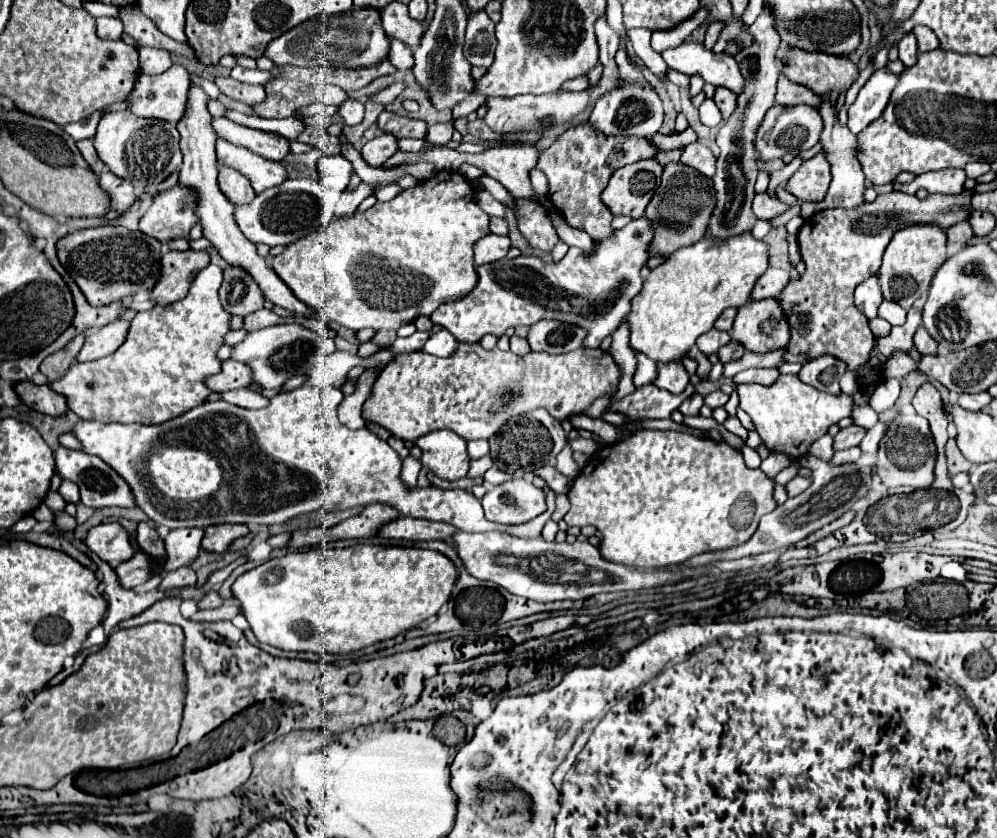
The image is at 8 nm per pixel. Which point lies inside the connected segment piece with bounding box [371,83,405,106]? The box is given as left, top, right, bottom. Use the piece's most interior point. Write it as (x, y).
(388, 95)

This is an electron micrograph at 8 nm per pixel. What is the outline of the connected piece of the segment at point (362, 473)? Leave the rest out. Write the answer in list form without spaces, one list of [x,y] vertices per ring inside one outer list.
[[[336,336],[336,337],[335,337],[335,338],[334,338],[334,340],[336,340],[336,341],[334,341],[334,342],[335,342],[335,345],[336,345],[336,351],[335,351],[335,352],[334,352],[334,353],[332,353],[332,354],[330,354],[330,355],[329,355],[329,356],[328,356],[328,357],[327,357],[327,358],[325,358],[325,359],[322,359],[322,360],[320,360],[320,361],[319,361],[319,363],[317,363],[317,365],[315,365],[315,367],[313,367],[313,369],[311,369],[311,371],[307,371],[307,373],[306,373],[306,376],[307,376],[307,381],[306,381],[306,382],[305,382],[305,383],[304,383],[304,384],[303,384],[303,385],[302,385],[302,386],[301,386],[301,387],[299,387],[299,388],[297,388],[297,389],[293,389],[293,391],[289,391],[289,393],[279,393],[279,395],[275,395],[275,397],[273,397],[273,399],[271,399],[271,401],[269,401],[269,405],[267,405],[267,407],[263,407],[263,409],[257,409],[257,411],[251,411],[251,409],[241,409],[241,407],[235,407],[235,405],[229,405],[229,403],[223,403],[223,401],[221,401],[221,399],[219,399],[219,401],[215,401],[215,403],[209,403],[209,401],[207,401],[207,403],[203,403],[203,405],[199,405],[199,407],[195,407],[195,409],[191,409],[191,411],[187,411],[187,413],[185,413],[185,415],[179,415],[179,417],[177,417],[177,419],[169,419],[169,421],[165,421],[165,423],[159,423],[159,425],[141,425],[141,423],[131,423],[131,425],[123,425],[123,423],[103,423],[103,421],[95,421],[95,419],[81,419],[81,421],[77,421],[77,423],[75,423],[75,427],[73,427],[73,431],[71,431],[71,433],[73,433],[73,435],[75,435],[75,437],[77,437],[77,439],[79,439],[79,443],[81,443],[81,449],[83,449],[83,451],[85,451],[85,453],[89,453],[89,455],[97,455],[97,457],[99,457],[99,459],[103,459],[103,461],[105,461],[105,463],[107,463],[107,465],[109,465],[109,467],[111,467],[111,469],[113,469],[113,471],[115,471],[115,473],[117,473],[117,475],[119,475],[119,477],[123,477],[123,479],[125,479],[125,481],[127,481],[127,485],[129,485],[129,489],[131,489],[131,493],[133,493],[133,499],[135,499],[135,505],[137,505],[137,507],[139,507],[139,509],[143,509],[143,511],[145,511],[145,515],[147,515],[147,517],[149,517],[149,519],[153,519],[153,521],[155,521],[155,523],[157,523],[157,525],[165,525],[165,527],[169,527],[169,529],[179,529],[179,527],[209,527],[209,525],[217,525],[217,523],[243,523],[243,525],[261,525],[261,523],[263,523],[263,525],[273,525],[273,523],[285,523],[285,521],[287,521],[287,519],[293,519],[293,517],[297,517],[297,515],[301,515],[301,513],[309,513],[309,511],[315,511],[315,509],[321,509],[321,507],[331,507],[331,509],[333,509],[333,511],[337,511],[337,509],[349,509],[349,507],[355,507],[355,505],[359,505],[359,507],[365,507],[365,505],[369,505],[369,503],[377,503],[377,501],[381,501],[381,503],[387,503],[387,505],[393,505],[393,507],[395,507],[395,509],[397,509],[397,511],[399,511],[399,513],[401,513],[401,515],[409,515],[409,517],[417,517],[417,519],[429,519],[429,521],[443,521],[443,523],[449,523],[449,525],[453,525],[453,527],[457,527],[457,529],[459,529],[459,531],[469,531],[469,533],[483,533],[483,531],[493,531],[493,529],[501,529],[501,531],[507,531],[507,533],[511,533],[511,535],[519,535],[519,537],[541,537],[541,529],[543,529],[543,525],[545,525],[545,521],[547,521],[547,519],[551,519],[551,515],[552,515],[552,514],[553,514],[553,511],[554,511],[554,510],[555,510],[555,497],[556,497],[556,494],[555,494],[555,493],[554,493],[554,492],[553,492],[553,491],[552,491],[552,490],[550,490],[550,491],[549,491],[549,492],[548,492],[548,494],[547,494],[547,496],[546,496],[546,502],[547,502],[547,510],[546,510],[546,511],[545,511],[545,513],[543,513],[543,515],[539,515],[539,517],[535,517],[535,519],[531,519],[531,521],[527,521],[527,523],[521,523],[521,525],[515,525],[515,527],[501,527],[501,525],[499,525],[499,523],[491,523],[491,521],[487,521],[487,519],[485,519],[485,515],[483,515],[483,509],[481,509],[481,503],[479,503],[479,499],[477,499],[477,497],[475,497],[475,495],[473,495],[473,493],[471,493],[471,491],[465,491],[465,489],[447,489],[447,491],[445,491],[445,489],[439,489],[439,487],[427,487],[427,489],[419,489],[419,487],[415,487],[415,489],[405,489],[405,487],[403,487],[403,483],[401,483],[401,479],[399,479],[399,471],[401,471],[401,459],[399,459],[399,455],[397,455],[397,453],[395,453],[395,451],[393,451],[393,449],[391,449],[391,447],[389,447],[389,445],[387,445],[387,441],[383,441],[383,439],[379,439],[379,437],[377,437],[377,435],[375,435],[375,433],[371,433],[371,431],[369,431],[369,429],[367,429],[367,427],[363,427],[363,429],[357,429],[357,431],[353,431],[353,429],[349,429],[349,427],[345,427],[345,425],[343,425],[343,423],[339,423],[339,419],[337,419],[337,415],[327,415],[327,413],[325,413],[325,411],[323,411],[323,407],[319,407],[319,405],[321,405],[321,401],[318,401],[318,399],[319,399],[319,396],[320,396],[320,393],[321,393],[321,389],[322,389],[322,388],[323,388],[323,389],[324,389],[324,388],[325,388],[325,387],[330,387],[330,386],[332,386],[332,387],[335,387],[335,389],[339,389],[339,390],[340,390],[340,388],[341,388],[341,385],[342,385],[342,384],[343,384],[343,383],[341,383],[341,382],[344,382],[344,381],[345,381],[345,380],[348,380],[348,379],[347,379],[347,373],[349,373],[349,371],[351,371],[351,369],[354,369],[354,368],[355,368],[355,367],[357,367],[357,366],[360,366],[360,367],[363,367],[363,365],[359,365],[359,361],[361,361],[361,359],[369,359],[369,357],[367,357],[367,358],[360,358],[360,357],[359,357],[359,356],[358,356],[358,355],[357,355],[357,351],[358,351],[358,347],[359,347],[359,346],[358,346],[358,345],[356,345],[356,344],[353,344],[353,343],[350,343],[350,342],[348,342],[348,341],[346,341],[346,340],[344,340],[344,339],[342,339],[342,338],[341,338],[341,337],[339,337],[339,336]]]

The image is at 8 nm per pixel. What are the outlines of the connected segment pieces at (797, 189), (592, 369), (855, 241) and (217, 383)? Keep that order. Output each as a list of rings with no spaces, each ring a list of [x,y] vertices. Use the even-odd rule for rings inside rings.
[[[823,153],[805,161],[785,183],[785,191],[801,201],[819,201],[827,193],[827,183],[831,181],[829,163]]]
[[[459,343],[451,357],[435,357],[423,351],[397,355],[377,375],[361,415],[365,423],[377,423],[403,441],[415,441],[435,429],[451,429],[465,441],[489,439],[509,417],[519,417],[537,407],[545,407],[559,421],[573,413],[585,413],[599,395],[617,391],[619,377],[611,355],[601,353],[601,349],[519,357],[497,347],[487,351],[479,343]]]
[[[893,191],[879,195],[873,203],[863,203],[853,209],[827,209],[807,219],[797,233],[799,253],[807,269],[799,279],[791,279],[775,297],[791,329],[787,351],[793,355],[803,353],[807,361],[819,355],[841,359],[847,363],[847,371],[853,371],[859,383],[863,383],[865,393],[871,395],[883,375],[879,367],[869,367],[875,337],[867,317],[853,305],[855,287],[879,271],[883,251],[899,227],[935,221],[943,229],[949,229],[959,221],[967,221],[969,211],[971,191],[959,195],[929,195],[923,201],[915,195]]]
[[[227,359],[227,361],[223,361],[221,373],[207,377],[205,385],[211,391],[217,391],[217,393],[223,393],[223,391],[229,391],[229,389],[249,387],[251,385],[251,369],[245,363]]]

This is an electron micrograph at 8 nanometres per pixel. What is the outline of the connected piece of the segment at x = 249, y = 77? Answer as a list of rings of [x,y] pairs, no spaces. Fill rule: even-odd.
[[[235,67],[231,71],[231,77],[243,83],[265,84],[273,79],[269,71],[261,71],[259,69],[245,69],[245,67]]]

